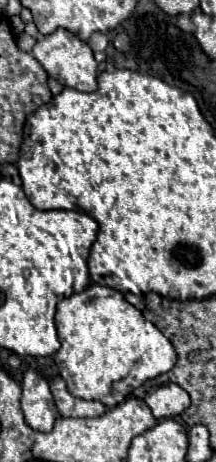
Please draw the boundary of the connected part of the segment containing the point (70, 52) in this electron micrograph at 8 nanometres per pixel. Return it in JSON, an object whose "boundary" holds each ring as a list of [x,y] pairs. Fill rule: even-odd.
{"boundary":[[[57,29],[55,33],[37,41],[31,53],[43,65],[47,75],[55,79],[57,83],[61,83],[63,87],[71,87],[77,91],[87,91],[87,93],[97,89],[97,61],[93,57],[93,51],[87,43],[79,41],[79,37],[75,37],[71,31]]]}

